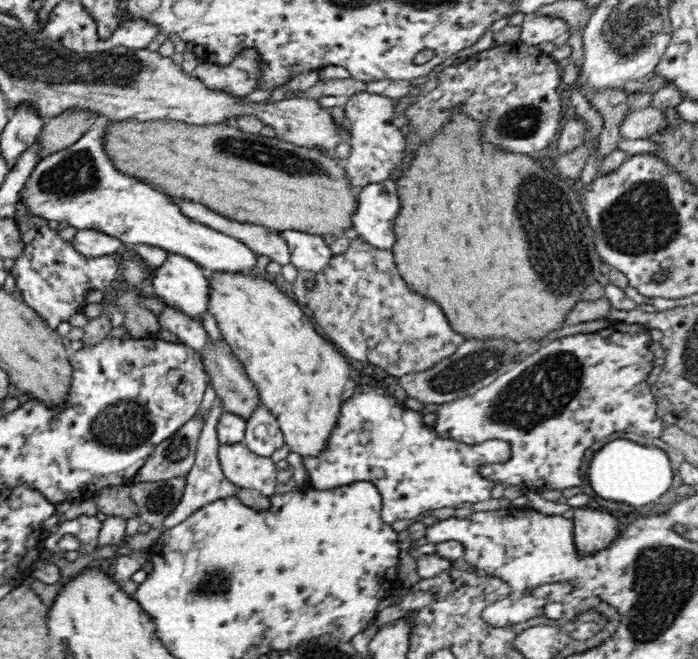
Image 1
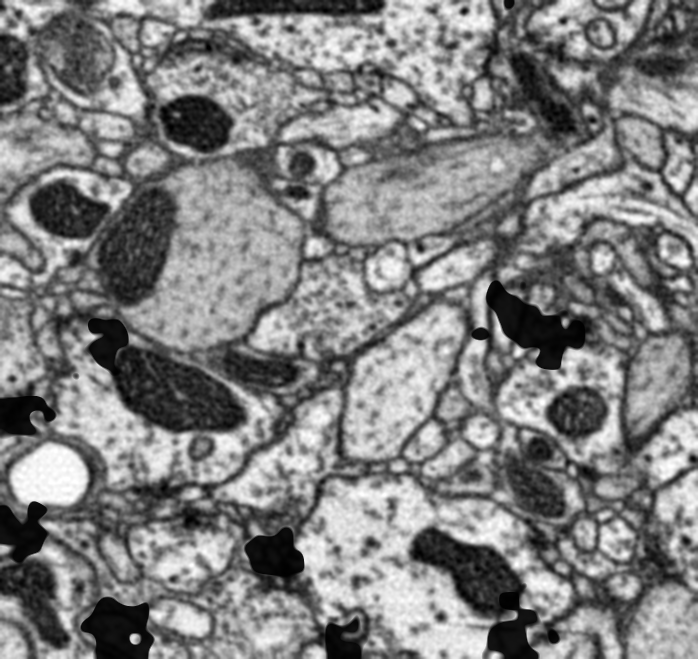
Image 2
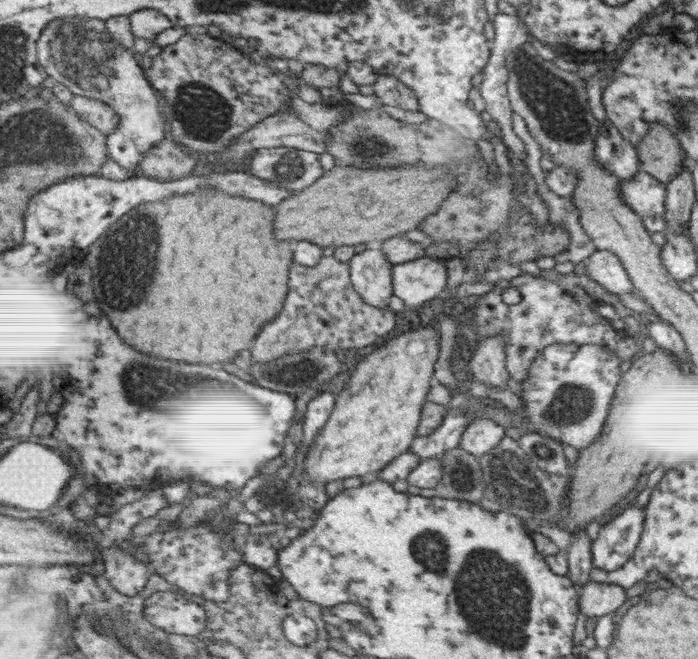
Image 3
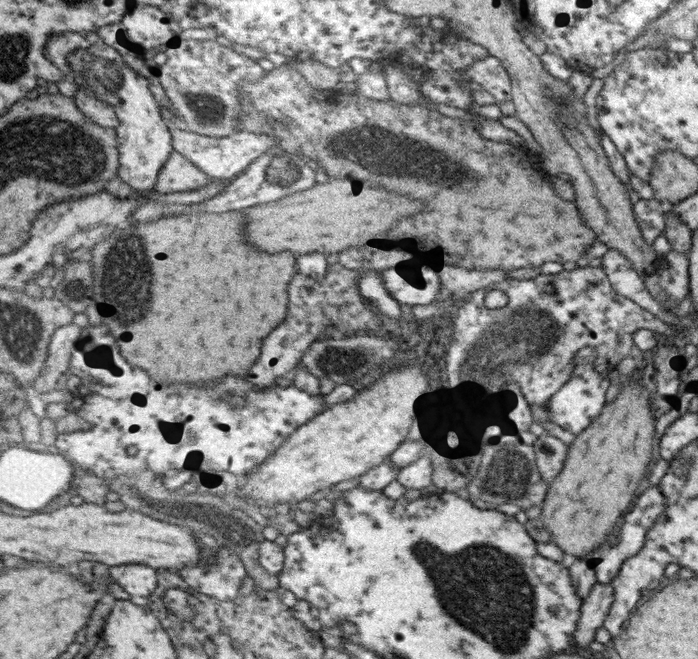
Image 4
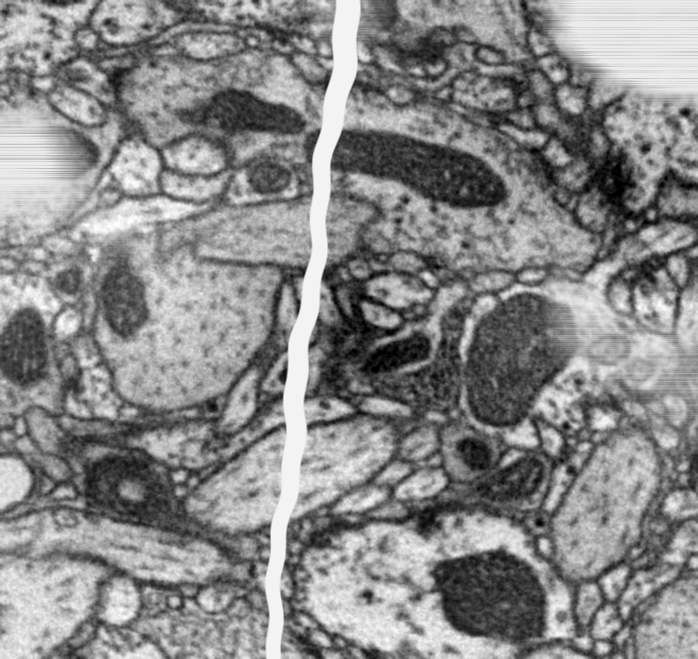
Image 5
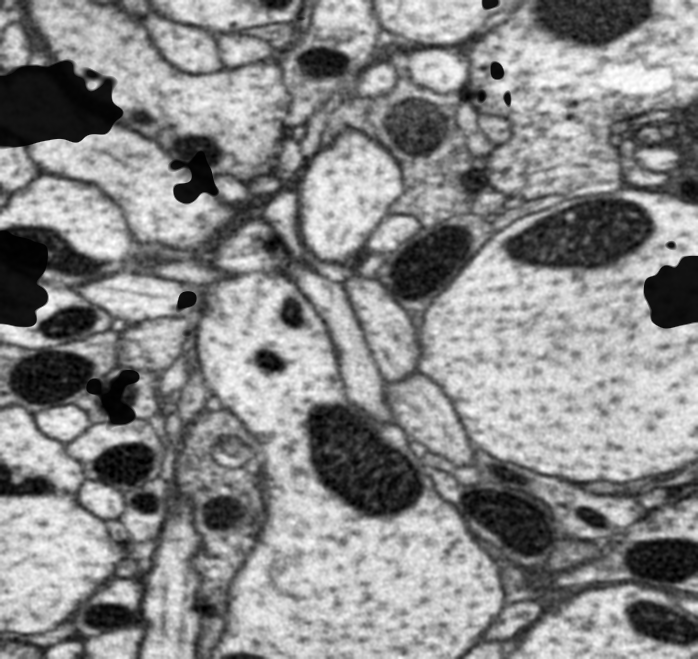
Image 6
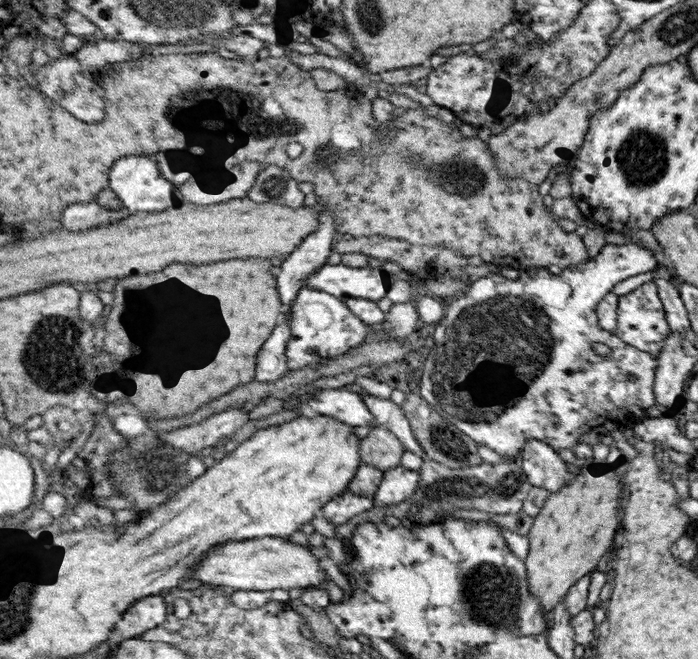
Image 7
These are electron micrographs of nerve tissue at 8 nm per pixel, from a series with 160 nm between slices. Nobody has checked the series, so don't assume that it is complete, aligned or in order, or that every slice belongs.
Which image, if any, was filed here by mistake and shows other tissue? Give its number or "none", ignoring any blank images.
6

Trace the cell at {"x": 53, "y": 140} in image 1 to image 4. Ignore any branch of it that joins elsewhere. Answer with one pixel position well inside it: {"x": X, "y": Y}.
{"x": 674, "y": 176}

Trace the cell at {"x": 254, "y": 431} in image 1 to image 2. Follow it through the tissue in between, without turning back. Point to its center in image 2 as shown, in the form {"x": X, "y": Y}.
{"x": 432, "y": 438}

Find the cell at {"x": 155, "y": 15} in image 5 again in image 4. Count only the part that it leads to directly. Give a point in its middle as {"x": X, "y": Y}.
{"x": 148, "y": 27}

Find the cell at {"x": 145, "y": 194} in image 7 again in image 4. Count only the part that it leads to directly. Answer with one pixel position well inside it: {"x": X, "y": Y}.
{"x": 146, "y": 144}

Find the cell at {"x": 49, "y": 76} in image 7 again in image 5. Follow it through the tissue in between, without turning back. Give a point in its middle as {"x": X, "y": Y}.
{"x": 79, "y": 106}

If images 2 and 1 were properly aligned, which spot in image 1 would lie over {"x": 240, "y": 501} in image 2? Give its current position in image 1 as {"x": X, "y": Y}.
{"x": 457, "y": 502}

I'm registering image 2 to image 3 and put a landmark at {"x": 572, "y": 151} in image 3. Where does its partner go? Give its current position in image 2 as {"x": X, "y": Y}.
{"x": 569, "y": 156}

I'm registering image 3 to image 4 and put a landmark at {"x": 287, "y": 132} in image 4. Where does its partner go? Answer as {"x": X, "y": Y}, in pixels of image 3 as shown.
{"x": 284, "y": 127}

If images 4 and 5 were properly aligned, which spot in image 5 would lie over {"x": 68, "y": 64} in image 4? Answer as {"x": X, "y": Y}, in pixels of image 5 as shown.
{"x": 48, "y": 67}

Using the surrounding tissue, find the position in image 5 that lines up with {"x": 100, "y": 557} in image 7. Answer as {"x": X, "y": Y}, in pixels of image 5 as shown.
{"x": 77, "y": 550}

